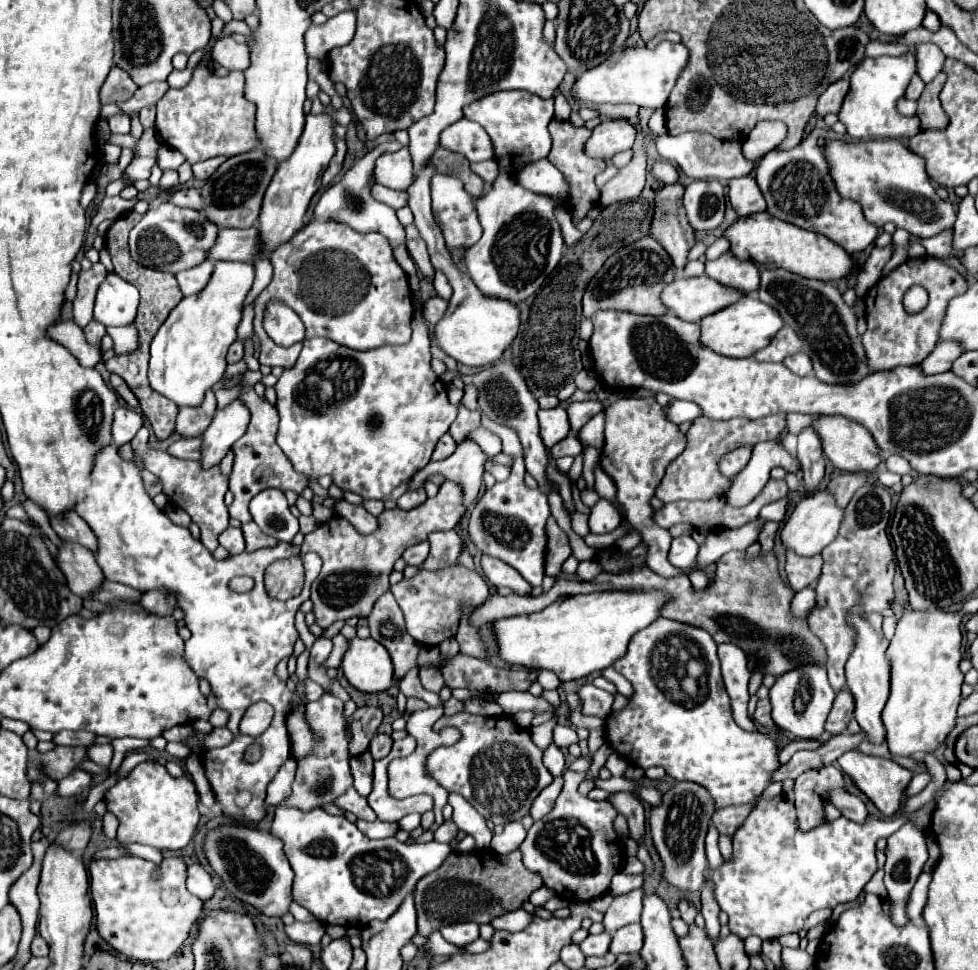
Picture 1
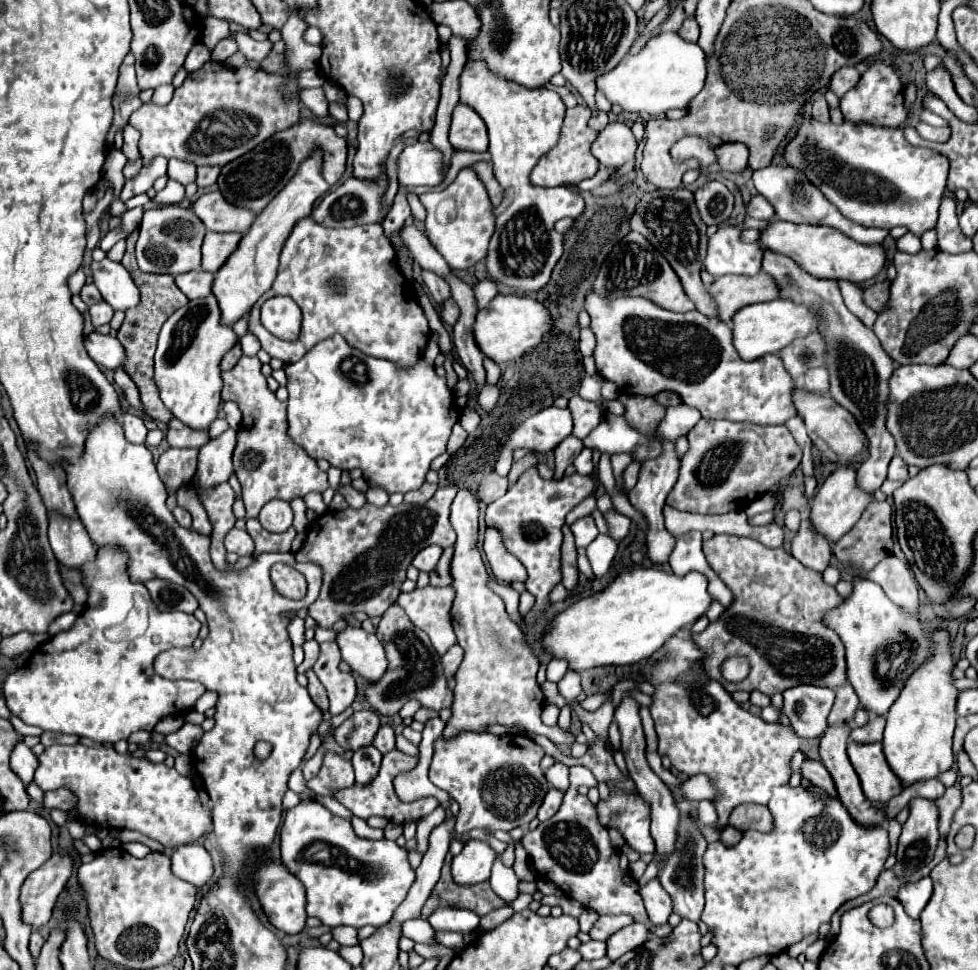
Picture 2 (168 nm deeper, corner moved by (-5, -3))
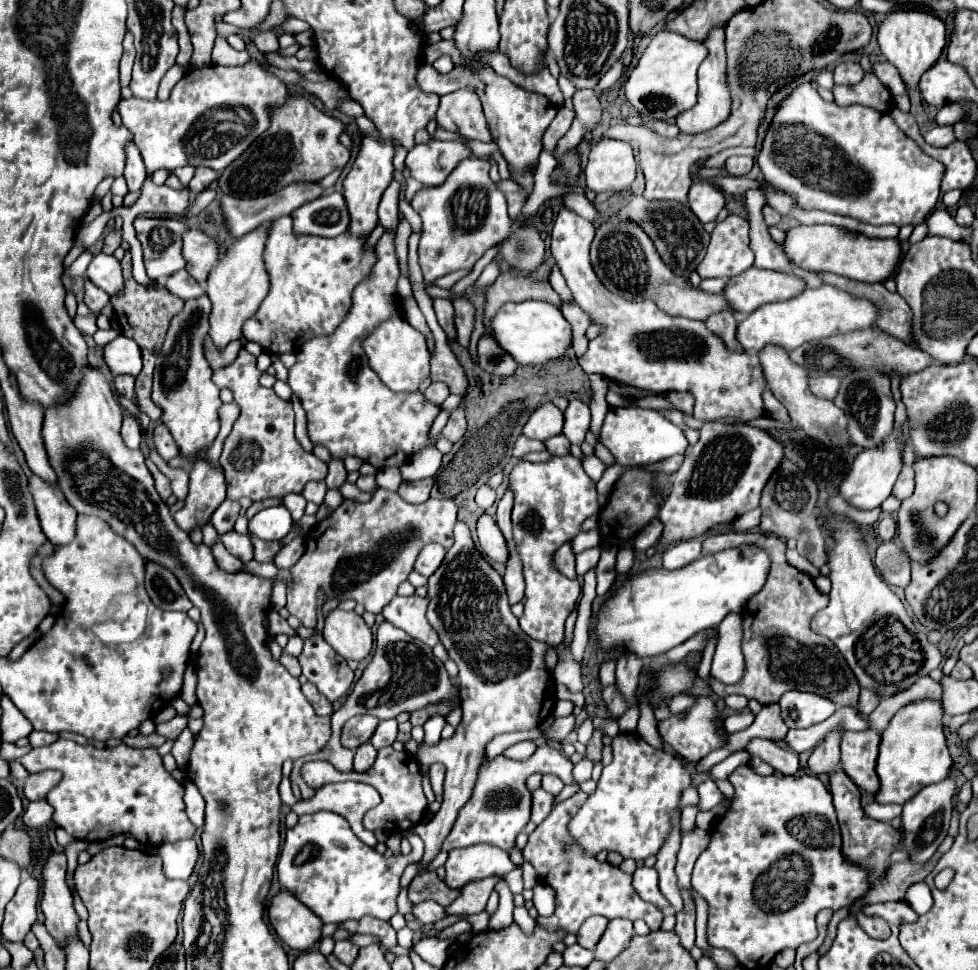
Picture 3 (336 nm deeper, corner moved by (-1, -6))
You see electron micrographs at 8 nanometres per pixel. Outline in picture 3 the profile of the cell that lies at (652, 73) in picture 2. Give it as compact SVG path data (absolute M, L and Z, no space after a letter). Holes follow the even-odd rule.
M669 30L657 32L629 74L629 80L625 84L627 102L641 116L655 120L673 120L679 112L685 112L697 104L697 68L705 56L707 48L703 42L689 40Z

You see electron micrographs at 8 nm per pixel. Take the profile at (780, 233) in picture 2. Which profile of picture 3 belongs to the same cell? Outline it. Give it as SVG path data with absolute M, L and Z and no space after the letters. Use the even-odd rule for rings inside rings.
M795 226L787 232L783 240L783 252L803 270L809 272L833 272L843 278L857 282L885 282L895 270L897 258L901 254L899 240L879 240L861 234L847 232L837 226Z

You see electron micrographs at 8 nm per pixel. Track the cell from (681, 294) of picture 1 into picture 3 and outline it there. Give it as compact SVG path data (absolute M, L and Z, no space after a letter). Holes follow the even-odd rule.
M751 266L743 274L727 282L723 296L733 312L747 316L761 304L789 300L801 294L803 288L805 288L803 280L799 280L795 274L759 270Z

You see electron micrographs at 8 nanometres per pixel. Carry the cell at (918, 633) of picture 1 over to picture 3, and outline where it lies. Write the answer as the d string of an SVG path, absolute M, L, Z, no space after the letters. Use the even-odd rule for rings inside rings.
M939 700L911 702L893 716L889 726L881 734L879 760L877 760L877 774L881 780L881 788L875 800L881 804L895 802L903 806L921 788L945 780L951 766L953 760L947 748L941 702Z

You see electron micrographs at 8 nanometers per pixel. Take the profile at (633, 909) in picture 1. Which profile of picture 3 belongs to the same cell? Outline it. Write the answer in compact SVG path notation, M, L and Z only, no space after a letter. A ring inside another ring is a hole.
M593 916L593 918L585 920L585 924L577 932L577 942L587 950L595 950L607 924L609 924L609 920L605 916Z

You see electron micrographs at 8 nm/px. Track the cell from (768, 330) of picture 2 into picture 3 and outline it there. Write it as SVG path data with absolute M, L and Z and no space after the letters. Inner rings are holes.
M821 286L817 290L805 288L805 292L801 292L791 300L765 304L755 312L751 312L745 320L737 324L737 342L747 352L753 352L753 350L761 352L767 344L773 344L791 352L793 348L809 340L819 340L833 334L853 332L853 330L865 330L875 322L875 318L877 318L877 308L873 308L871 302L857 300L835 286Z

